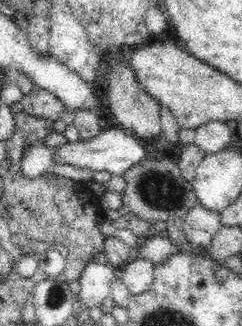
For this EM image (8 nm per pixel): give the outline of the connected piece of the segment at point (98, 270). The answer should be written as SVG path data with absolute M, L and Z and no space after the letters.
M90 260L78 279L81 285L78 300L82 303L82 309L100 307L104 299L110 296L112 282L118 275L118 269L110 264L94 263Z

